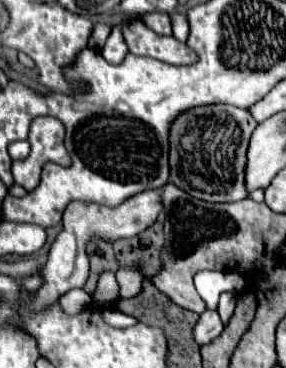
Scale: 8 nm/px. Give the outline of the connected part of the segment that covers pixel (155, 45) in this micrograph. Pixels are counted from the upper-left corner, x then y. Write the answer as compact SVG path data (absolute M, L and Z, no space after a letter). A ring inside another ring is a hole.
M142 18L126 20L122 24L122 34L128 50L136 56L150 56L172 66L186 66L198 60L196 52L190 50L184 42L178 42L174 36L156 34L144 26Z

